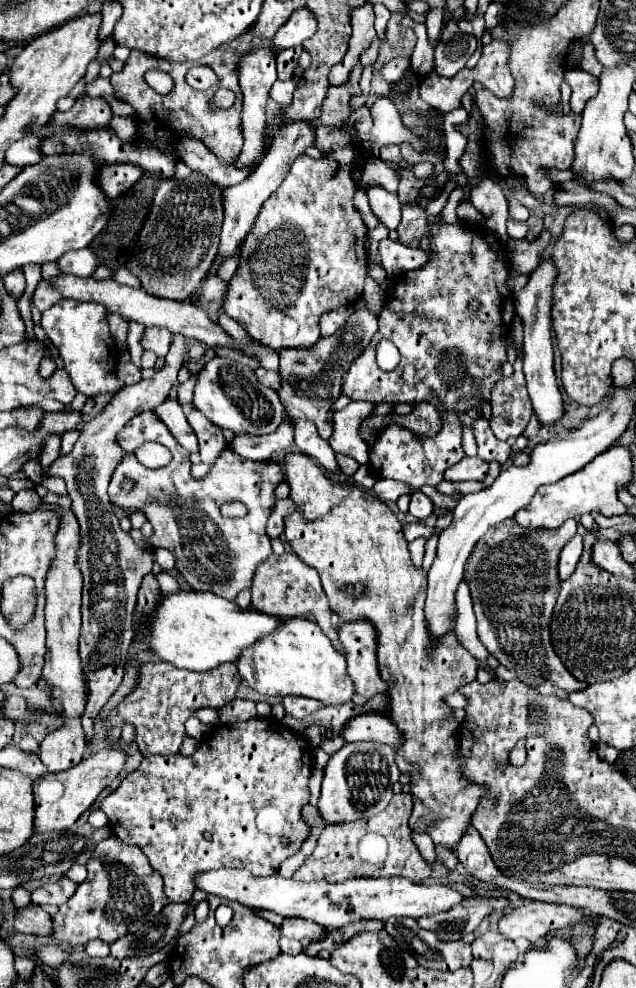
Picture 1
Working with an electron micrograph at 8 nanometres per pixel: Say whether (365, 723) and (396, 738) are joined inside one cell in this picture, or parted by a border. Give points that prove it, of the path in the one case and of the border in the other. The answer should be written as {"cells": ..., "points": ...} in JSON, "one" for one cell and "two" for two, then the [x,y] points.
{"cells":"one","points":[[373,723]]}

